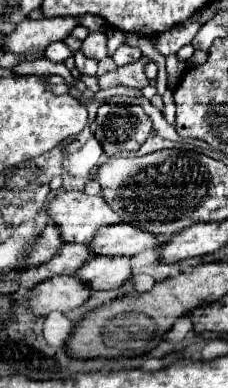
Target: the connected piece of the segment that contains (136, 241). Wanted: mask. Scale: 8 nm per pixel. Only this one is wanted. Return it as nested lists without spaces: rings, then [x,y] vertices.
[[[118,223],[118,225],[100,229],[96,233],[96,237],[92,239],[92,243],[88,243],[88,245],[96,255],[128,255],[128,257],[132,257],[146,249],[158,249],[160,245],[164,245],[168,241],[170,241],[168,235],[154,235],[148,231],[142,231],[134,225]]]

